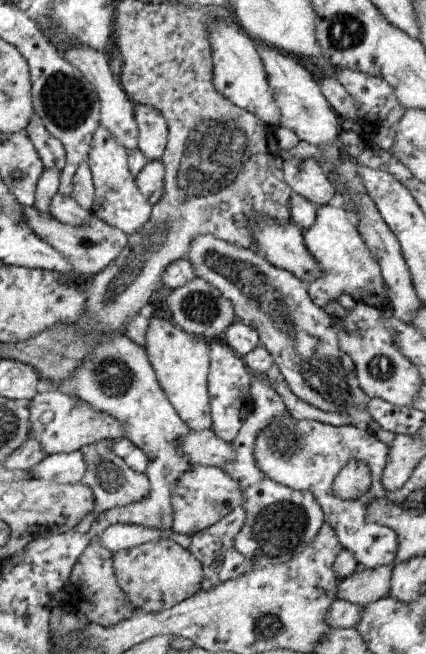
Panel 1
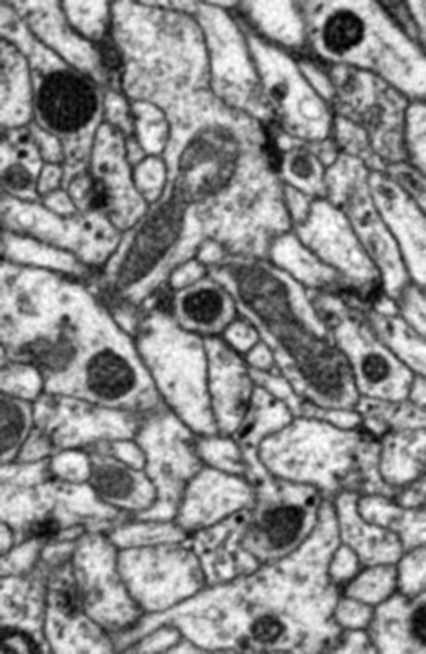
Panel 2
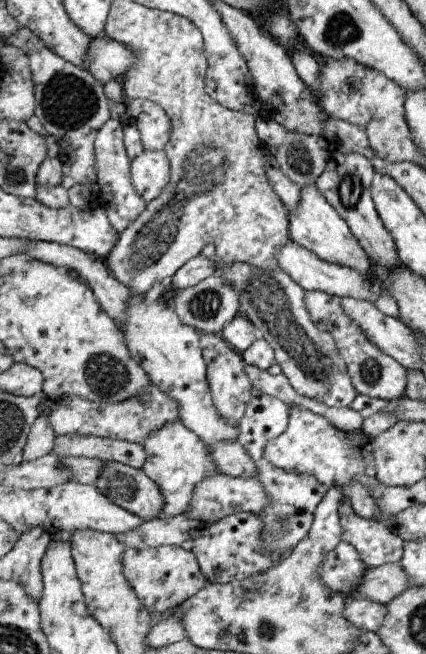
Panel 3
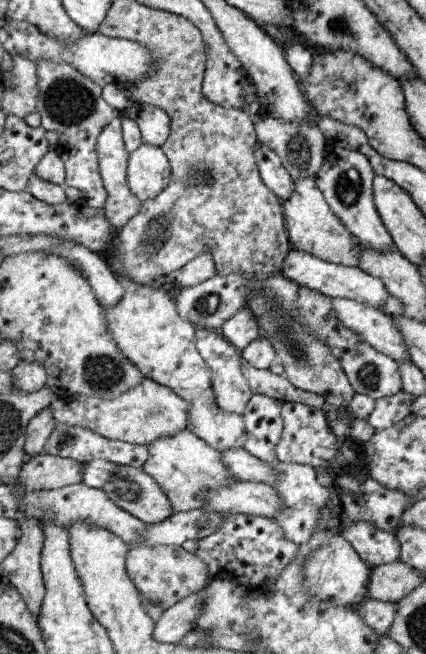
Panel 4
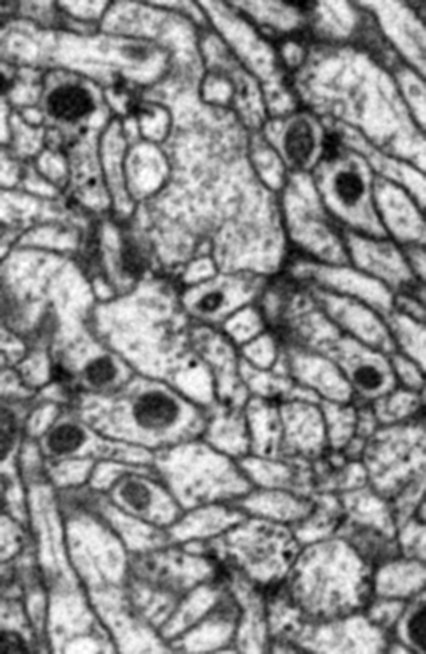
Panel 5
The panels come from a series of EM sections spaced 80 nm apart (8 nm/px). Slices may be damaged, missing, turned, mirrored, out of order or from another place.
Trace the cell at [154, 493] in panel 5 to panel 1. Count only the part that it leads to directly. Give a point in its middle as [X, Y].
[115, 484]

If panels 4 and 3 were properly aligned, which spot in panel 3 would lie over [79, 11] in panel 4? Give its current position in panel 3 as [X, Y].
[79, 11]

